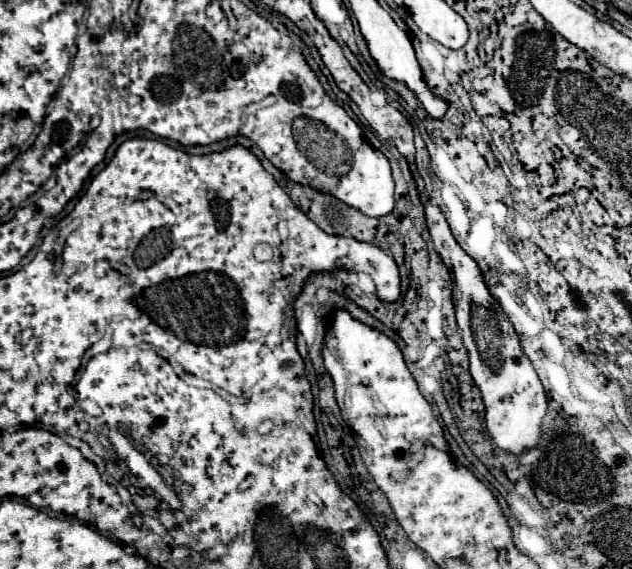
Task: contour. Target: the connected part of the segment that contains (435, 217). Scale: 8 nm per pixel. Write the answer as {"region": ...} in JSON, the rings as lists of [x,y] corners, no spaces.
{"region":[[[422,195],[420,199],[426,211],[426,227],[432,235],[434,249],[442,257],[444,265],[452,269],[452,299],[456,307],[456,321],[462,333],[464,347],[468,349],[470,375],[478,385],[486,407],[486,431],[500,449],[512,455],[524,455],[524,451],[530,451],[540,441],[540,427],[548,409],[544,387],[530,359],[524,355],[518,335],[508,321],[508,315],[488,293],[476,261],[468,257],[456,243],[442,211],[432,205],[426,195]]]}

